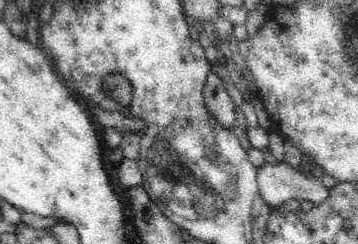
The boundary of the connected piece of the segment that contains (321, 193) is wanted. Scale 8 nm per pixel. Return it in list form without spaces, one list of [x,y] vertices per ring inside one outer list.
[[[265,163],[257,169],[259,195],[270,207],[282,205],[292,198],[318,205],[329,196],[329,188],[322,184],[320,177],[307,177],[288,163]]]

